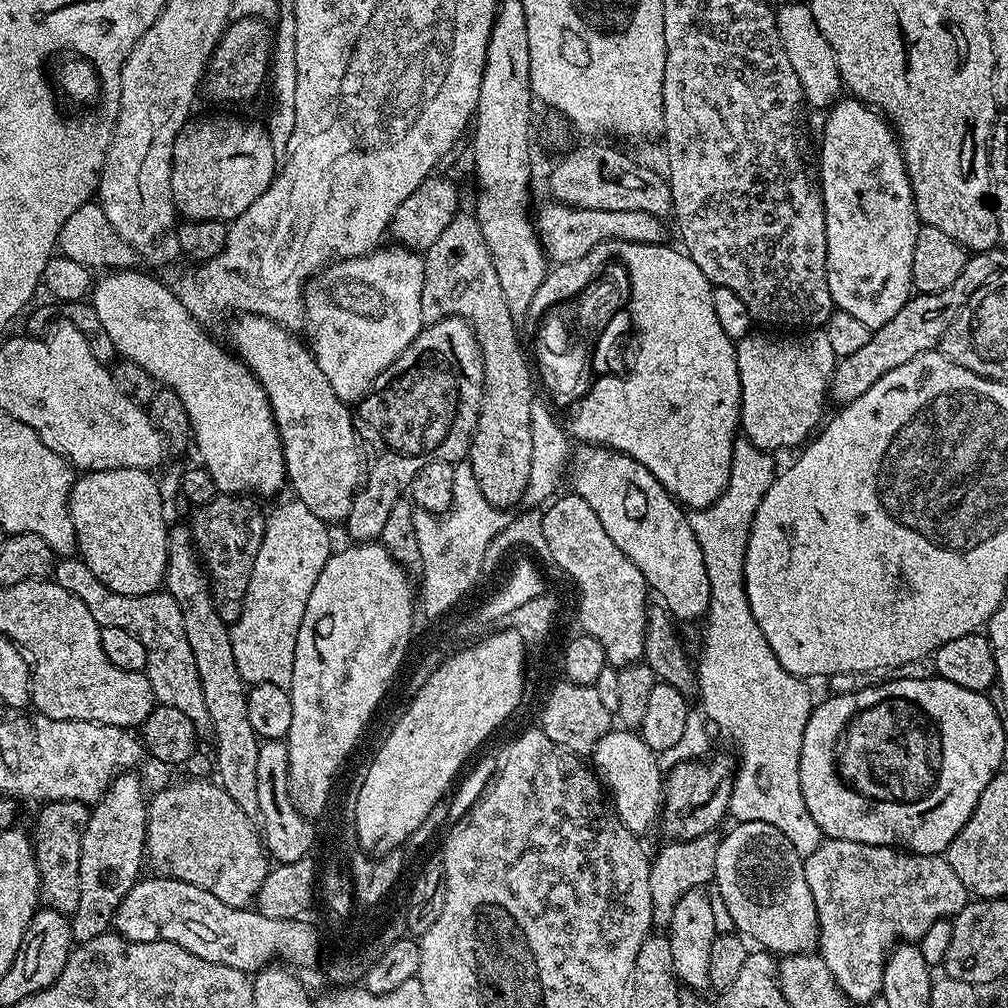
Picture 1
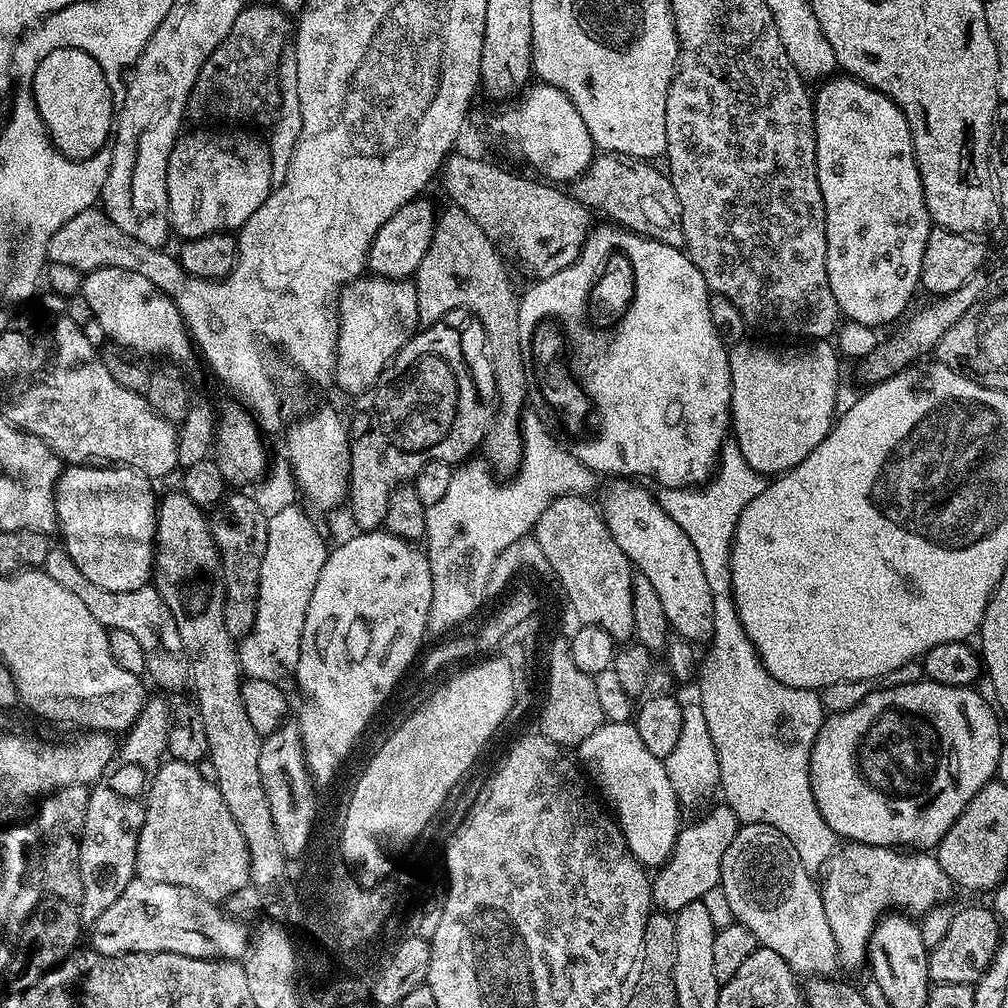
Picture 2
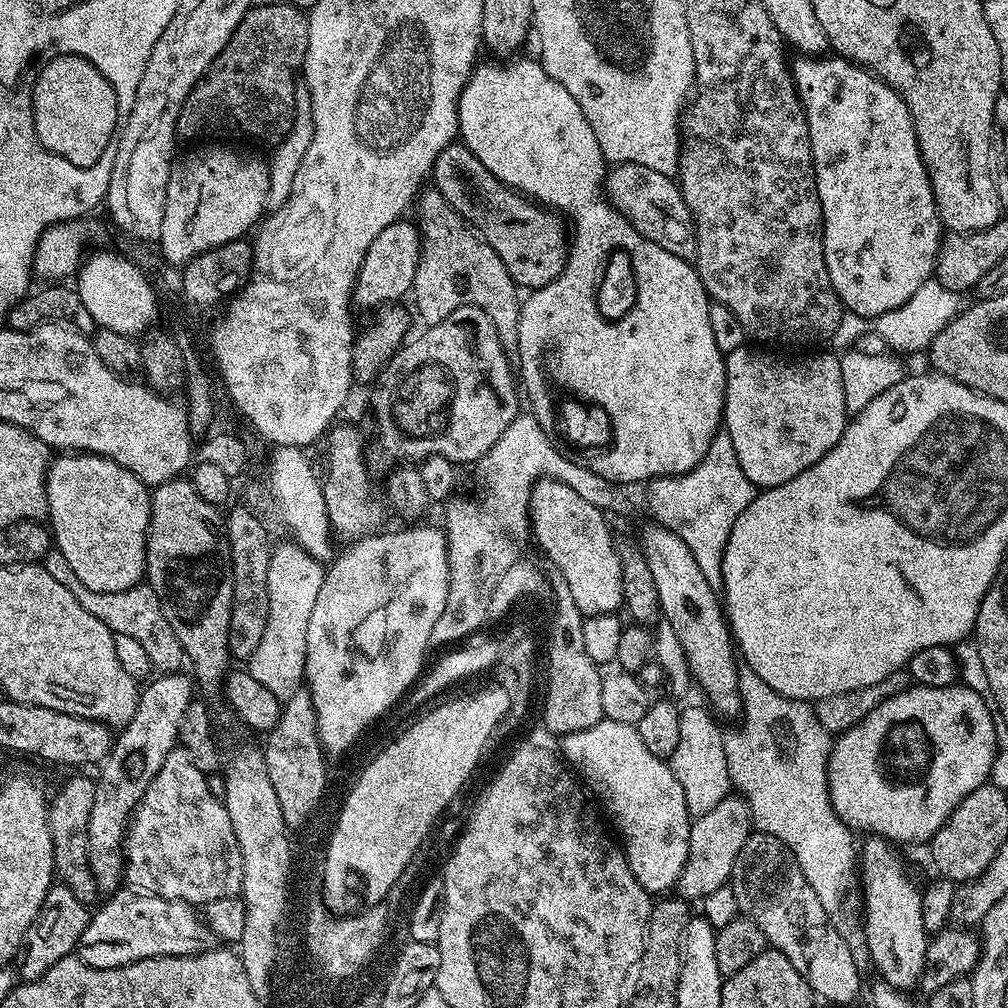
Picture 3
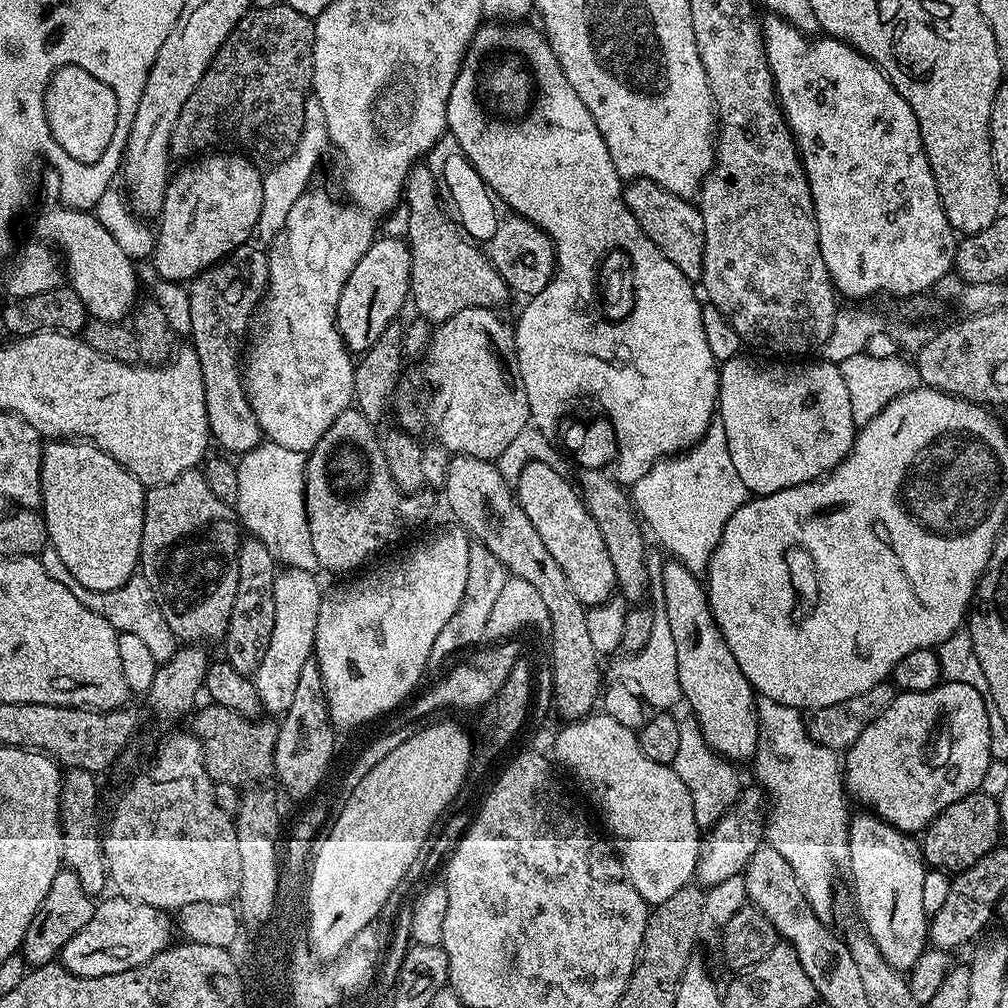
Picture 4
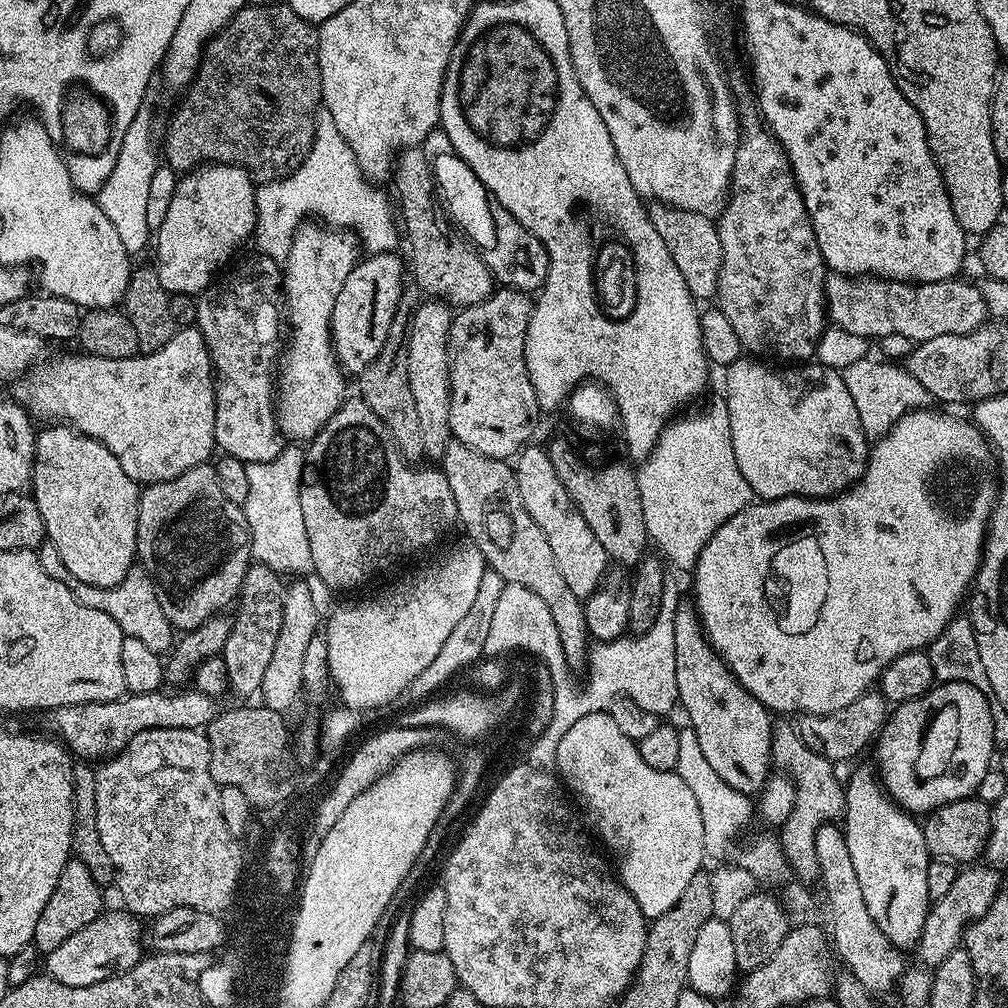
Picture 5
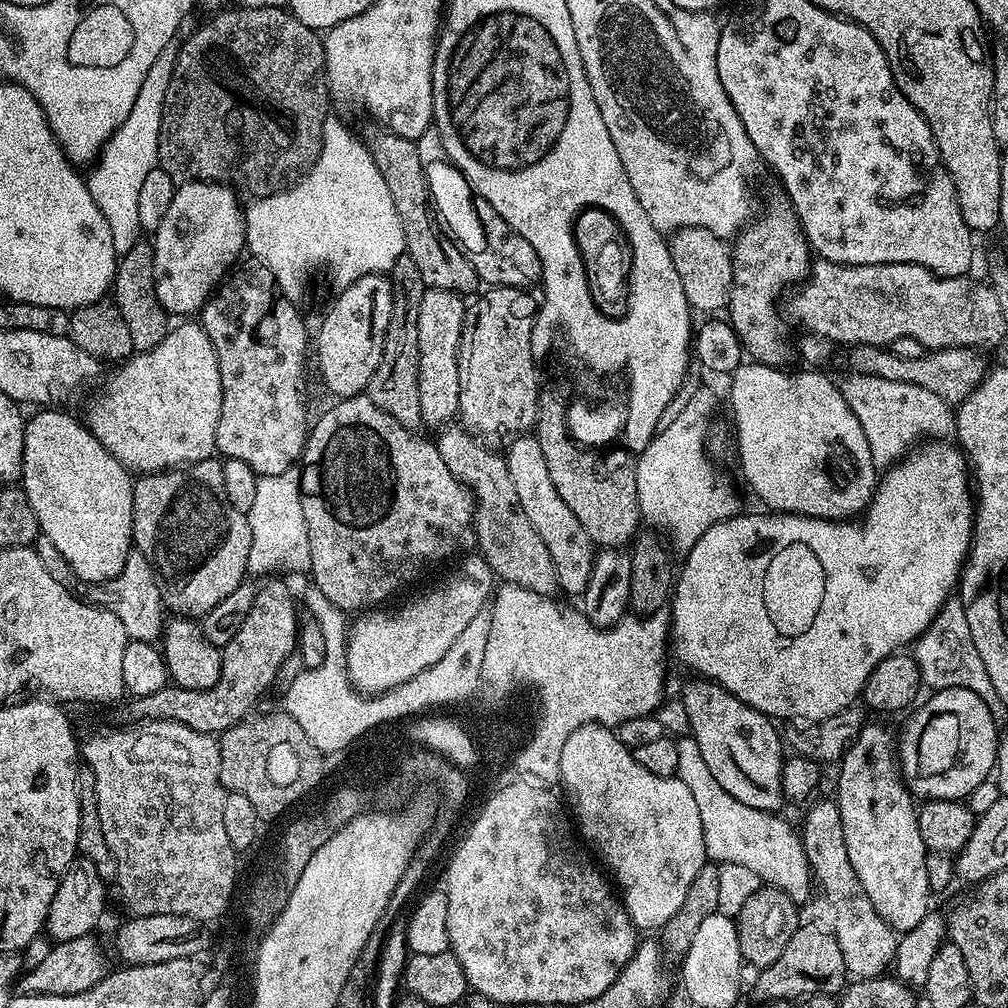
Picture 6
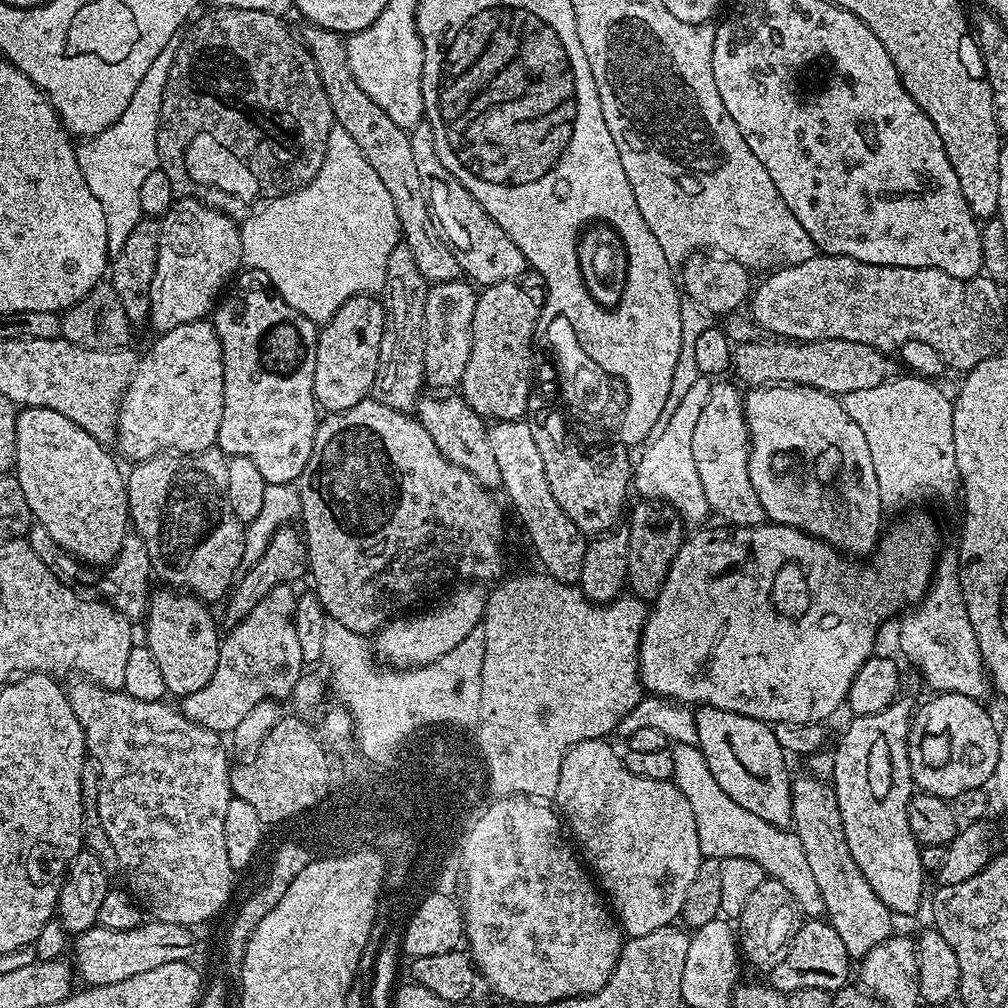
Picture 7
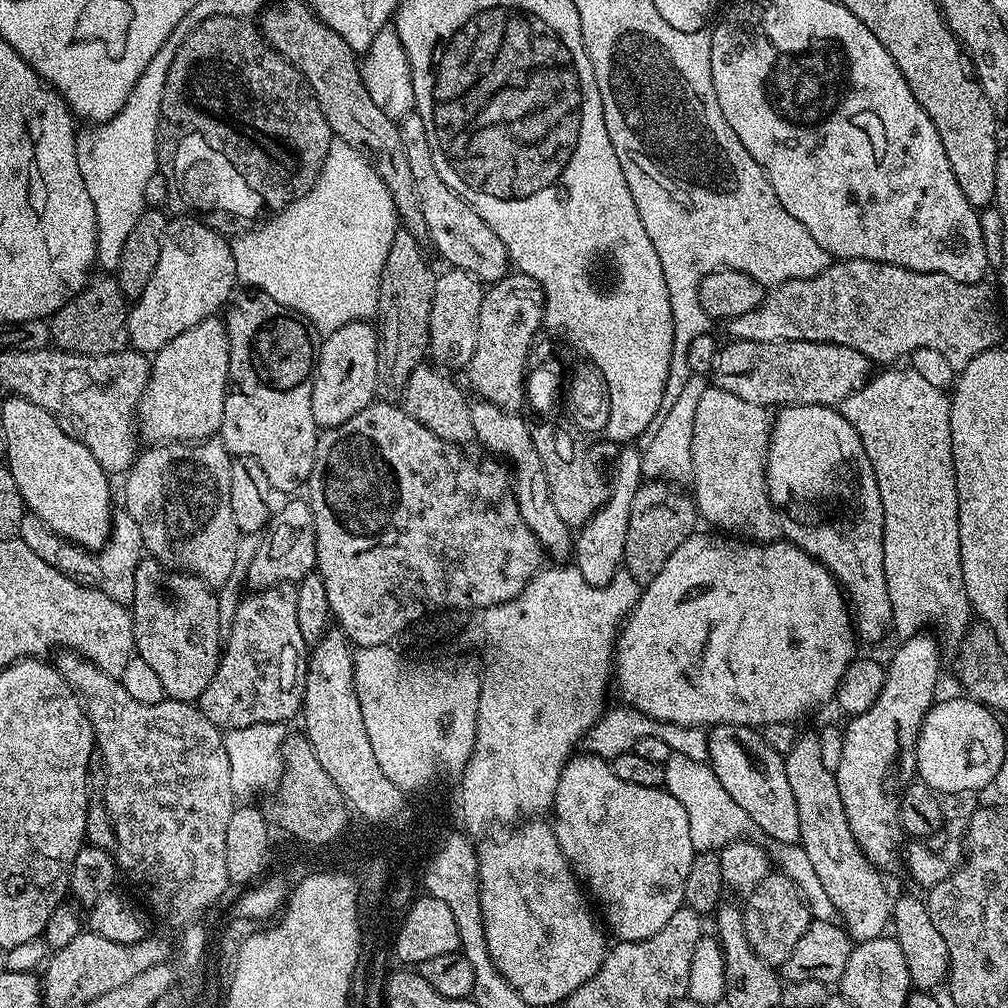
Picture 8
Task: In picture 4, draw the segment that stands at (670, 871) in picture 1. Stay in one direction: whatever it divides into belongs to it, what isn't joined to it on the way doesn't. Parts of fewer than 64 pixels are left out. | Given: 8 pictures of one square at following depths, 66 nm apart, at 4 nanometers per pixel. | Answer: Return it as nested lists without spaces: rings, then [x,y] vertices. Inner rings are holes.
[[[750,784],[741,789],[735,804],[703,835],[699,860],[696,863],[695,881],[704,888],[718,885],[728,878],[739,875],[763,845],[766,823],[766,794],[759,785]]]

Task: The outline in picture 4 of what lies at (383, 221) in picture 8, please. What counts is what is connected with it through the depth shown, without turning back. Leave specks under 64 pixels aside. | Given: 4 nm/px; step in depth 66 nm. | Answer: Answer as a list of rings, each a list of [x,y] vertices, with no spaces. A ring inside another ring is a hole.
[[[312,110],[304,117],[304,129],[302,130],[302,138],[298,142],[298,146],[292,155],[286,159],[271,165],[269,172],[263,173],[264,181],[262,182],[262,214],[258,225],[259,235],[275,237],[277,232],[283,232],[284,223],[286,222],[286,214],[290,214],[290,206],[294,206],[294,202],[298,202],[298,198],[309,191],[312,175],[316,172],[316,163],[320,160],[320,155],[324,151],[329,151],[330,141],[328,139],[328,131],[326,130],[326,122],[319,111]]]

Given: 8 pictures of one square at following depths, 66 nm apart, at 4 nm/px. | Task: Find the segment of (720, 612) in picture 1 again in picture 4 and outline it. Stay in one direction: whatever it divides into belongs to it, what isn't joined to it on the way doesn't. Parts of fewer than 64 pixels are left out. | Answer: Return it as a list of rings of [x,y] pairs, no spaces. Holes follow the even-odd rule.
[[[719,418],[713,419],[700,441],[687,452],[662,458],[638,482],[631,485],[632,503],[647,531],[660,539],[660,544],[669,552],[675,563],[686,566],[686,570],[697,574],[707,573],[710,558],[722,538],[722,530],[726,530],[726,522],[734,518],[734,510],[738,510],[750,498],[746,482],[738,478],[738,470],[730,459],[730,446],[726,443],[726,430]],[[761,699],[758,711],[760,733],[756,743],[756,754],[750,761],[750,767],[756,771],[755,783],[764,790],[770,801],[766,812],[764,840],[777,854],[786,858],[786,862],[790,862],[790,870],[794,870],[794,878],[798,878],[798,886],[802,886],[802,894],[806,902],[810,902],[816,917],[824,924],[831,925],[836,916],[836,875],[839,874],[840,868],[842,872],[848,866],[850,800],[844,786],[841,757],[814,738],[810,738],[801,709]]]

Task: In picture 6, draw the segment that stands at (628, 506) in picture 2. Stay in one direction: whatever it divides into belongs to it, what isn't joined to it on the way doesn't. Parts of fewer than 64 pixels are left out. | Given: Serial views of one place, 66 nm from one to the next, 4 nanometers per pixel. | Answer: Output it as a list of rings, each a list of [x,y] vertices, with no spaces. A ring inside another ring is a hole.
[[[707,678],[695,679],[684,688],[684,712],[688,715],[691,739],[696,741],[698,750],[706,761],[706,770],[714,774],[718,786],[722,786],[722,790],[726,790],[730,798],[738,798],[738,802],[746,802],[746,806],[754,806],[754,810],[776,812],[779,804],[784,804],[786,800],[782,786],[786,748],[777,725],[758,710],[746,706],[746,702],[730,694],[721,684],[714,684]]]

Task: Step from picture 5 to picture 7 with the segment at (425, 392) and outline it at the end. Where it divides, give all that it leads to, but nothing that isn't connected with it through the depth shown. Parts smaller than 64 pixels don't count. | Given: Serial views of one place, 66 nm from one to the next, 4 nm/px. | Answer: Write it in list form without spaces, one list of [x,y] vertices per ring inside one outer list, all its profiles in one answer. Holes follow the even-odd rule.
[[[464,278],[429,287],[426,294],[426,318],[422,318],[426,342],[424,378],[429,389],[455,389],[462,374],[466,374],[466,362],[470,362],[472,349],[472,323],[477,295],[477,289]]]

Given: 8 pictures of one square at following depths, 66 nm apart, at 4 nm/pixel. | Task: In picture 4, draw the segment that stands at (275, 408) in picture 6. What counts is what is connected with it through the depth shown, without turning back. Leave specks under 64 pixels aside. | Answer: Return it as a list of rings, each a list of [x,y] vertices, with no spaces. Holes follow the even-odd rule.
[[[251,243],[236,248],[230,258],[219,264],[212,265],[206,271],[195,276],[187,285],[188,288],[188,324],[192,327],[190,346],[198,354],[198,362],[202,366],[202,386],[206,390],[206,418],[211,439],[221,444],[223,451],[228,454],[243,454],[262,443],[260,423],[248,401],[248,393],[244,391],[242,375],[242,344],[239,336],[249,331],[258,305],[264,299],[268,290],[267,275],[256,276],[256,268],[263,269],[266,256],[263,251],[255,252]]]

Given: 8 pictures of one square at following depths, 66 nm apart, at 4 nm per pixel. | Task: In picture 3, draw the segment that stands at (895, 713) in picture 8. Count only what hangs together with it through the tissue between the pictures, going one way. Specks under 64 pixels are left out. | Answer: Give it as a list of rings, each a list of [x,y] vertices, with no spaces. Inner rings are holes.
[[[868,838],[862,844],[858,856],[858,872],[864,875],[864,940],[868,943],[868,956],[877,968],[879,979],[890,986],[901,990],[912,990],[917,987],[922,978],[922,970],[926,962],[926,950],[930,934],[922,926],[922,892],[912,881],[904,860],[899,856],[897,845],[879,838]]]

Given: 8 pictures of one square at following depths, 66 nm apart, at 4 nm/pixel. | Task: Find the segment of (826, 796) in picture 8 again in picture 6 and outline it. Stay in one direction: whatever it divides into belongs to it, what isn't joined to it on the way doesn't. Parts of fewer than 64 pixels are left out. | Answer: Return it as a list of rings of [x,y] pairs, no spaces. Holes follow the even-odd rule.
[[[835,799],[820,800],[817,804],[809,803],[806,809],[808,813],[804,816],[802,839],[808,867],[812,870],[819,891],[821,888],[825,898],[828,899],[828,908],[832,911],[830,928],[838,942],[838,950],[842,950],[844,967],[853,977],[861,980],[875,980],[885,975],[895,961],[898,933],[874,910],[870,898],[866,898],[866,890],[862,890],[862,882],[858,882],[858,874],[854,874],[854,866],[850,866],[850,854],[846,854],[846,838],[842,834],[842,814],[838,810]]]

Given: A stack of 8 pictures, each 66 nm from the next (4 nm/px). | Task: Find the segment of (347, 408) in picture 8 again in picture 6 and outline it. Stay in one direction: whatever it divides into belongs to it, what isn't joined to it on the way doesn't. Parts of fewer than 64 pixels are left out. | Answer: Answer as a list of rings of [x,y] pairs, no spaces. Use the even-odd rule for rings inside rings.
[[[375,272],[366,274],[350,286],[339,289],[335,294],[336,301],[328,308],[328,313],[320,320],[320,329],[314,332],[314,364],[320,367],[320,376],[324,384],[333,392],[333,397],[358,396],[367,389],[374,370],[378,370],[378,362],[382,358],[382,346],[386,338],[386,326],[390,326],[392,313],[391,279],[387,275]]]

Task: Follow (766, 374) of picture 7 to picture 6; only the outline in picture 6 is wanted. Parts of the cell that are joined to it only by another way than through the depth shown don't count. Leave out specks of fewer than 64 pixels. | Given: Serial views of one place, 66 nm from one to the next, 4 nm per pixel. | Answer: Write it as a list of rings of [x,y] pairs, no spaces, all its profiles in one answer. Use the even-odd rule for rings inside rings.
[[[857,344],[849,347],[849,369],[858,375],[881,376],[884,379],[905,380],[918,386],[926,386],[928,392],[933,392],[936,399],[945,400],[949,406],[959,405],[984,381],[986,367],[979,351],[971,348],[939,348],[936,351],[925,351],[922,358],[903,360],[890,350],[881,350],[874,345]]]

